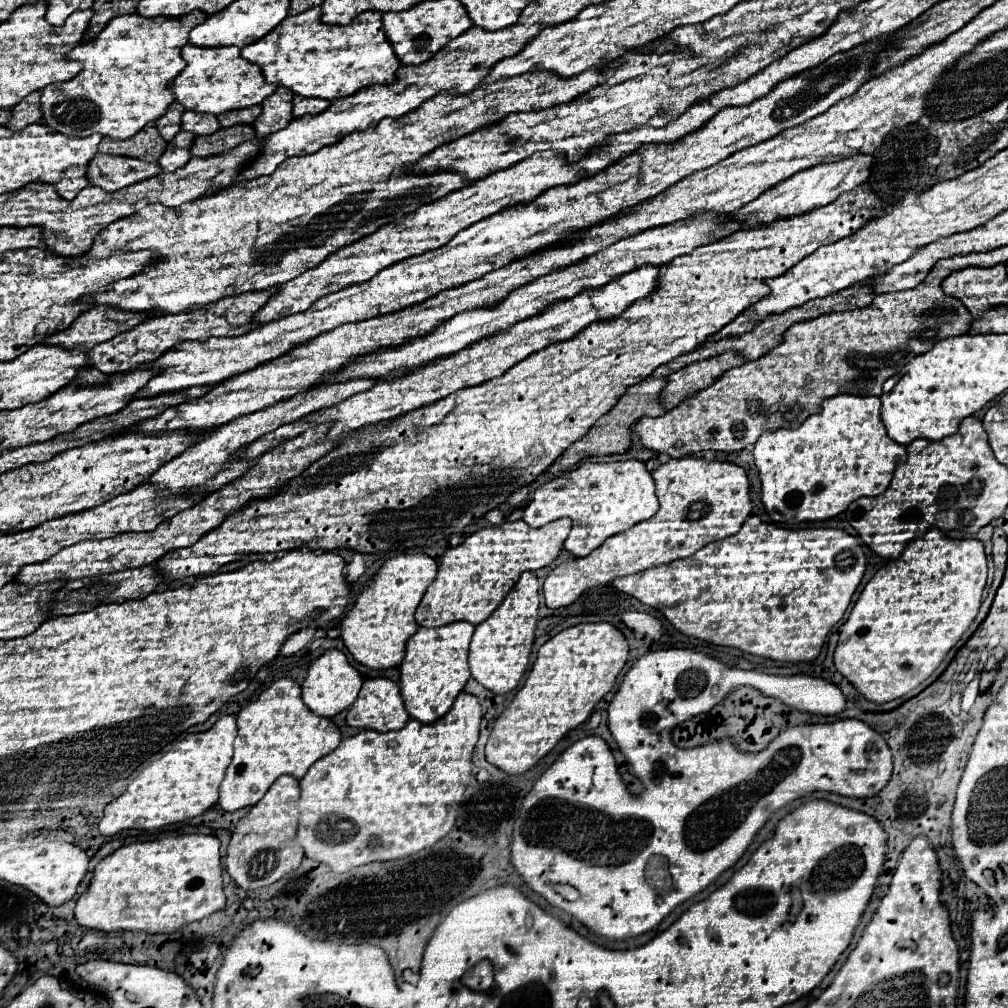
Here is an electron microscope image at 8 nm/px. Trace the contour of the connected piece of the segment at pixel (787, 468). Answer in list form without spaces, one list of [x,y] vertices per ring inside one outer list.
[[[835,395],[825,399],[821,411],[811,415],[799,429],[779,429],[759,437],[753,449],[755,465],[763,483],[763,507],[773,523],[799,525],[805,521],[825,521],[843,513],[859,497],[875,497],[883,493],[899,463],[905,461],[905,447],[889,439],[879,419],[879,397]]]

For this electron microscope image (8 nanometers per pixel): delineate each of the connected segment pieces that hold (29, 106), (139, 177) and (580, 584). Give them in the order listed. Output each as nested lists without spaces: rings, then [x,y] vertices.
[[[35,91],[13,107],[13,121],[9,121],[7,127],[13,131],[25,129],[27,125],[41,121],[41,115],[41,91]]]
[[[99,153],[89,163],[89,183],[97,185],[105,191],[117,191],[123,187],[129,187],[133,183],[145,181],[153,175],[161,173],[161,167],[155,163],[139,161],[135,157],[123,157],[123,155],[103,155]]]
[[[697,457],[671,459],[659,465],[657,471],[653,471],[653,481],[657,485],[657,497],[661,503],[659,511],[651,519],[607,539],[587,557],[573,559],[555,567],[543,583],[543,597],[547,607],[567,607],[583,591],[609,585],[615,577],[639,573],[663,563],[671,563],[675,559],[691,557],[703,545],[737,533],[743,521],[751,515],[747,473],[735,463],[705,461]]]

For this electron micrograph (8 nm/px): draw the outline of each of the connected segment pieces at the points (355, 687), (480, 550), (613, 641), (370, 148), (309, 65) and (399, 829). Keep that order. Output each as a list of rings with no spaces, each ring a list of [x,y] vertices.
[[[331,649],[331,651],[325,651],[319,659],[315,659],[309,665],[309,673],[303,681],[303,703],[321,717],[333,717],[353,705],[361,685],[363,685],[363,679],[357,673],[357,669],[347,663],[347,657],[341,651]]]
[[[519,519],[475,531],[461,545],[451,547],[441,555],[437,577],[415,611],[417,625],[443,627],[455,621],[479,625],[497,609],[497,605],[501,605],[523,571],[537,571],[557,559],[569,529],[569,519],[551,521],[539,529],[533,529]]]
[[[581,623],[549,639],[539,649],[525,685],[495,721],[485,747],[487,761],[511,775],[529,771],[567,731],[587,721],[593,707],[613,689],[627,655],[627,639],[611,623]]]
[[[605,65],[593,67],[587,73],[581,73],[581,77],[567,77],[567,79],[557,77],[557,73],[545,73],[543,69],[535,69],[533,73],[523,73],[489,85],[479,85],[469,93],[445,91],[433,97],[433,101],[421,105],[421,109],[405,117],[399,119],[385,117],[383,121],[379,121],[379,125],[367,129],[365,133],[351,133],[341,141],[337,141],[335,145],[319,149],[317,153],[287,159],[271,175],[231,185],[227,189],[221,189],[213,197],[199,197],[179,207],[165,207],[157,203],[147,205],[133,217],[115,221],[105,231],[101,231],[91,251],[83,257],[75,257],[73,263],[81,265],[81,261],[87,261],[89,257],[109,257],[117,251],[141,251],[141,249],[159,251],[161,261],[145,269],[145,273],[109,285],[103,293],[91,297],[93,301],[89,305],[91,307],[117,305],[129,311],[157,311],[155,315],[167,315],[201,309],[223,297],[283,285],[299,277],[307,269],[317,267],[319,263],[325,261],[325,257],[339,251],[341,247],[375,233],[383,225],[417,211],[425,203],[439,201],[449,193],[469,185],[463,175],[451,171],[441,171],[433,175],[413,175],[411,171],[421,157],[429,155],[439,145],[445,145],[477,129],[499,123],[509,113],[539,111],[545,107],[553,107],[557,103],[569,103],[575,97],[587,93],[589,89],[605,81],[605,77],[601,75],[604,67]]]
[[[321,7],[301,15],[289,15],[261,41],[241,49],[241,57],[259,65],[269,83],[283,85],[303,97],[341,99],[355,95],[373,83],[393,83],[401,61],[385,37],[379,11],[365,11],[349,25],[327,25],[321,21]]]
[[[461,691],[451,709],[437,723],[425,725],[411,719],[399,731],[361,731],[343,739],[333,753],[315,761],[301,779],[295,839],[305,855],[327,863],[335,873],[345,873],[371,861],[401,859],[435,845],[455,825],[461,797],[469,785],[471,755],[479,739],[479,723],[481,705],[477,697]]]

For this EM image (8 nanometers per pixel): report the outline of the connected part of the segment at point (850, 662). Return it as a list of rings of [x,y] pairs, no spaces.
[[[939,529],[915,537],[903,553],[881,567],[861,591],[855,607],[841,627],[835,649],[837,671],[873,703],[887,703],[903,697],[921,685],[945,659],[949,649],[961,639],[979,613],[987,581],[987,559],[983,543],[977,539],[949,539]]]

